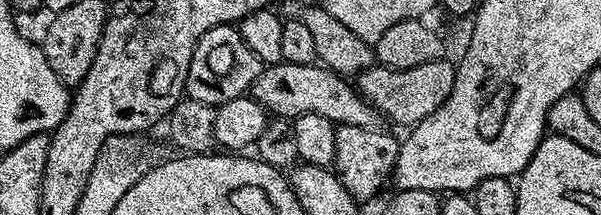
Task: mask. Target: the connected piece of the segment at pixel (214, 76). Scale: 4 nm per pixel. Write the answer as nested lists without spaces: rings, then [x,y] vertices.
[[[223,24],[214,26],[202,34],[194,54],[190,58],[190,70],[186,92],[191,99],[219,106],[245,95],[258,78],[262,65],[254,50],[242,42],[239,27]]]

